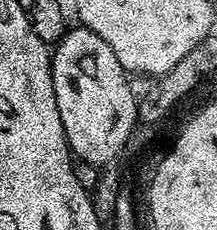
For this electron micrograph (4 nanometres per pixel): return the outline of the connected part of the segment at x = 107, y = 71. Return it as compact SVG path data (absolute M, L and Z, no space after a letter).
M83 24L73 25L55 43L51 56L54 96L69 151L79 161L97 168L115 163L116 157L125 153L128 137L135 127L131 113L135 107L125 85L129 71L122 68L110 44Z

